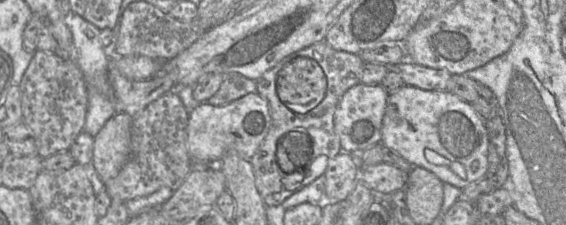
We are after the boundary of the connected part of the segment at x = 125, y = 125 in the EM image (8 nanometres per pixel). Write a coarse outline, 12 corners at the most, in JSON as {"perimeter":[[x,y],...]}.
{"perimeter":[[117,112],[94,137],[103,183],[130,154],[132,117]]}

